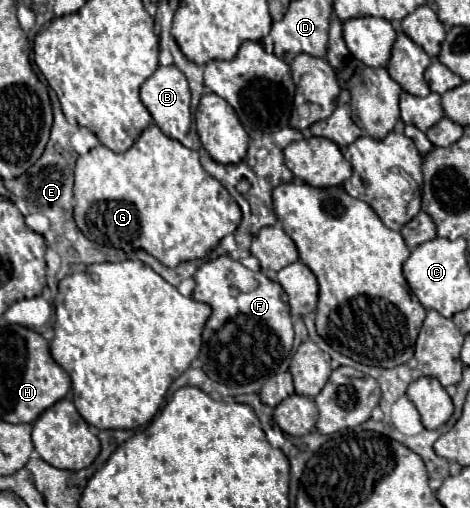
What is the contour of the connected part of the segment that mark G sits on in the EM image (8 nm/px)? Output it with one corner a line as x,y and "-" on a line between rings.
92,86
92,90
88,90
88,98
80,102
80,110
64,116
92,130
104,144
98,144
86,156
78,156
74,168
74,220
88,240
102,246
120,248
124,252
146,250
164,266
176,268
180,262
204,258
226,234
232,234
238,228
242,218
240,206
228,190
202,168
199,153
182,146
178,140
164,136
158,126
148,126
152,120
132,128
128,114
124,114
124,106
120,106
120,102
112,102
112,94
108,94
108,90

